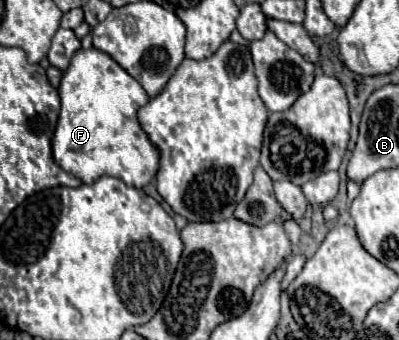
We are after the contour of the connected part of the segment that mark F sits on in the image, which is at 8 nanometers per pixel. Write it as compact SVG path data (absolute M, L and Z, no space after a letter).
M93 47L87 51L85 49L77 51L75 57L71 59L69 69L63 73L59 97L61 97L61 113L51 141L57 165L61 165L67 173L79 177L83 183L95 183L99 177L111 175L123 179L131 187L143 189L155 179L159 169L159 151L149 141L147 133L141 129L137 121L137 111L149 101L149 95L119 63L115 63L107 53L101 53Z

